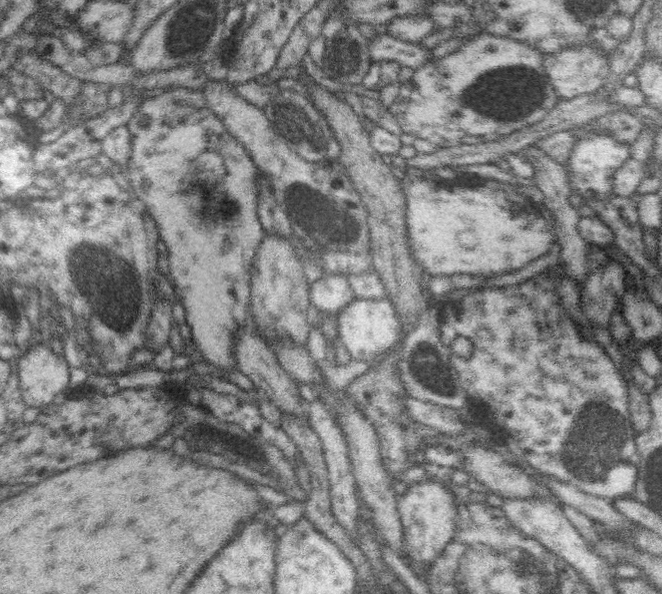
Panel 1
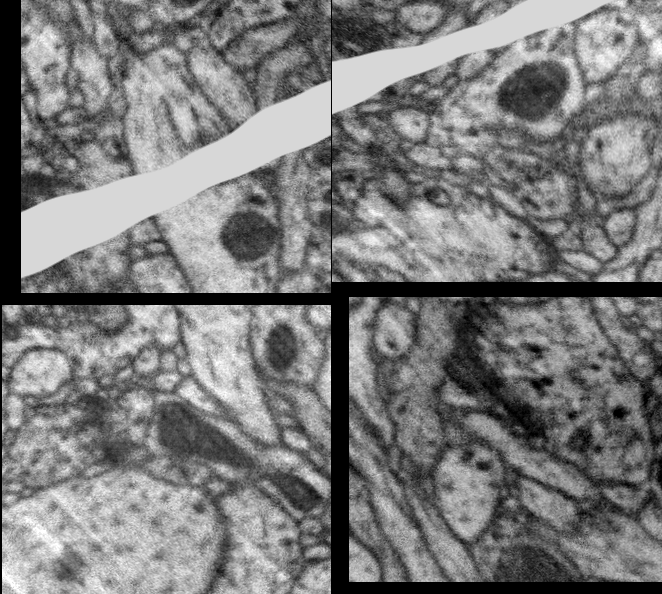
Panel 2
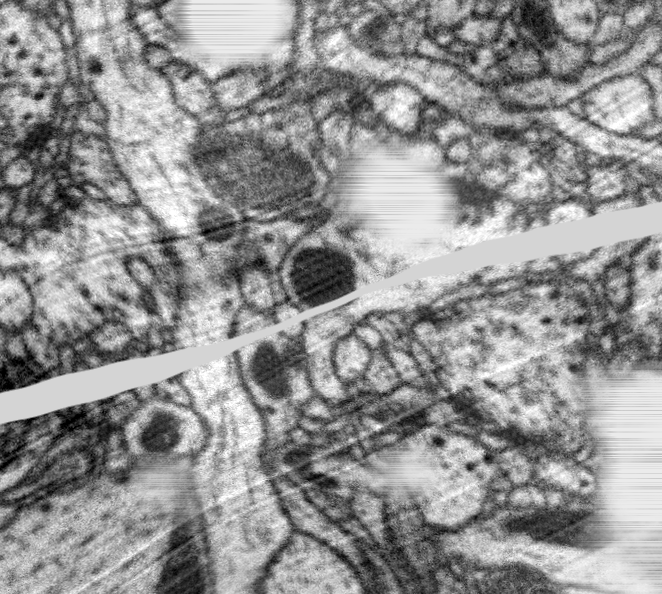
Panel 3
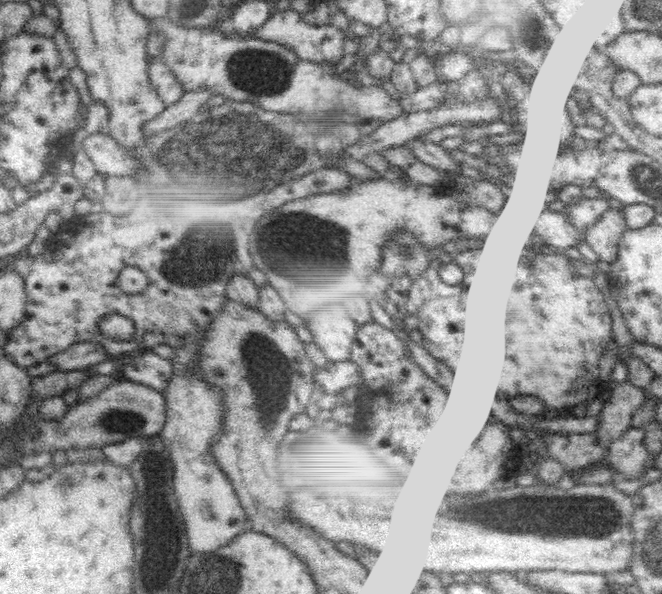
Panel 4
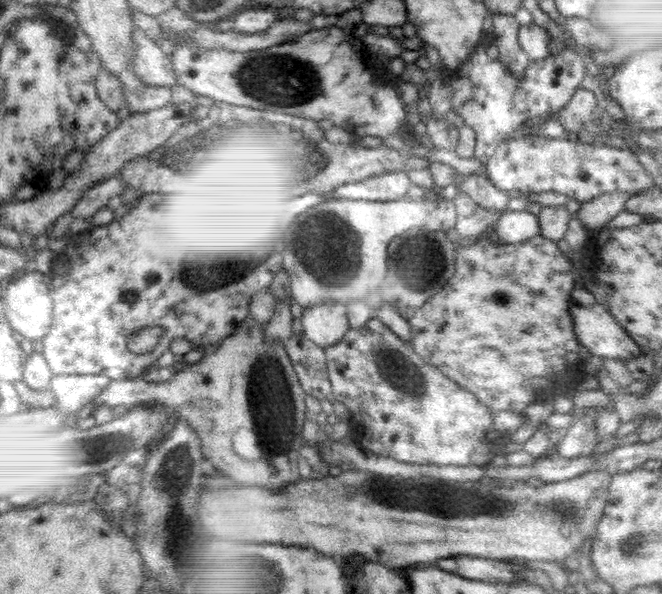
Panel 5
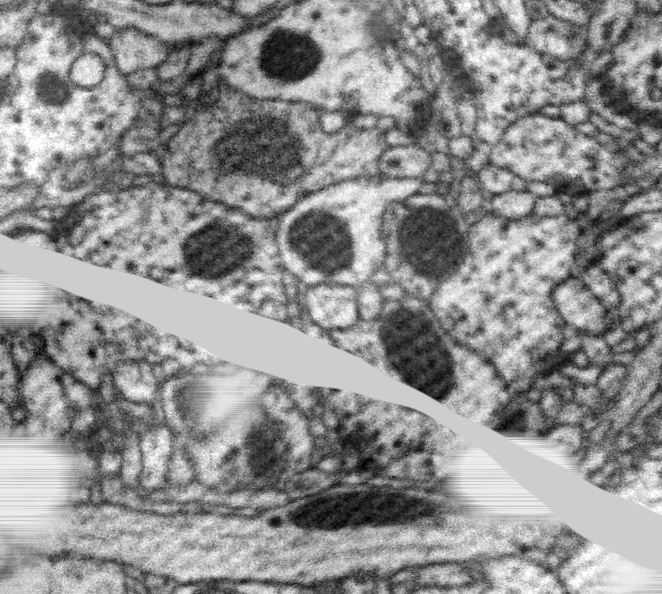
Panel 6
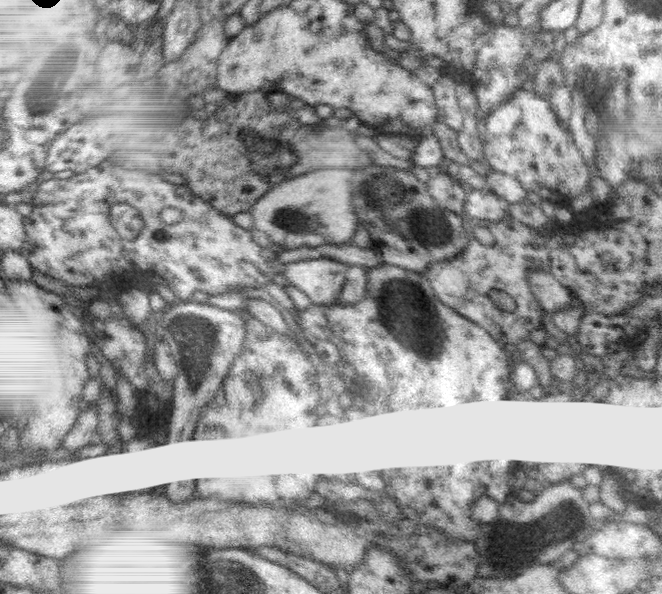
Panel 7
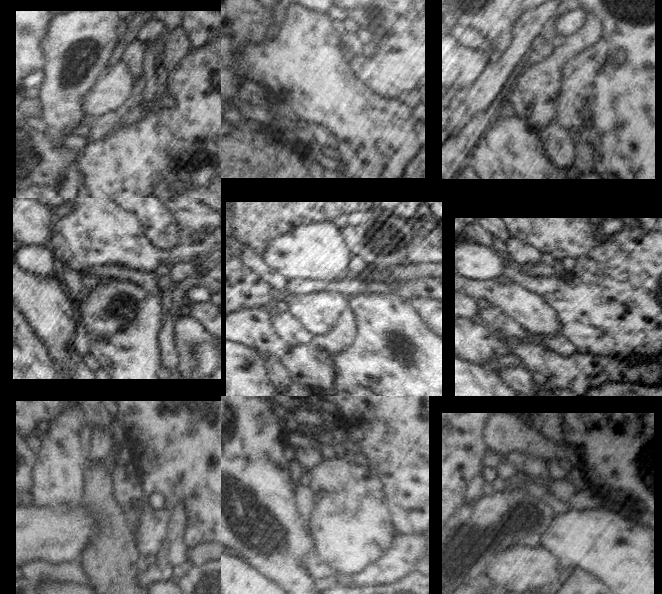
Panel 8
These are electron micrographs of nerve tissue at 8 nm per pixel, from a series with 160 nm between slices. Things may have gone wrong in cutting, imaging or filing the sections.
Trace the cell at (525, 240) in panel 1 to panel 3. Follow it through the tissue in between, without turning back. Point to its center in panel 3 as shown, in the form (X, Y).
(371, 254)

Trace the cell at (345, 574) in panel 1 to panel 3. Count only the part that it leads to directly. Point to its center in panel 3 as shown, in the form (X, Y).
(312, 586)

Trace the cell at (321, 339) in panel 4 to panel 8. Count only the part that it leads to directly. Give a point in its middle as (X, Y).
(319, 310)

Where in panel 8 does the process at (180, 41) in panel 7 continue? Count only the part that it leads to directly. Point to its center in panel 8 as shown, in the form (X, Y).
(203, 22)

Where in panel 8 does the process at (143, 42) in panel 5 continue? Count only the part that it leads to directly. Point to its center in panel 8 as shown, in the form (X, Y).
(107, 94)

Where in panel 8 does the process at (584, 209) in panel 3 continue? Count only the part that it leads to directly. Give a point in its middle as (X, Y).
(474, 261)

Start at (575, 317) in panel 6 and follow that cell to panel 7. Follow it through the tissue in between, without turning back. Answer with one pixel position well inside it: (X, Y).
(550, 294)

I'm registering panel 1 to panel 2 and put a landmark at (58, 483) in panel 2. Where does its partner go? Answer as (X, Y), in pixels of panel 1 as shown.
(53, 478)

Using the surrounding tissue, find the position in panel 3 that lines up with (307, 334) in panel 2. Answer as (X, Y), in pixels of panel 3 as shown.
(293, 339)

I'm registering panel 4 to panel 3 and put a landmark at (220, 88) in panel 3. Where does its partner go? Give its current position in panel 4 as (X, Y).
(210, 86)

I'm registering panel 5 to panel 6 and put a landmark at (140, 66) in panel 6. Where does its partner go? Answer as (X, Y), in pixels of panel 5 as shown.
(124, 72)

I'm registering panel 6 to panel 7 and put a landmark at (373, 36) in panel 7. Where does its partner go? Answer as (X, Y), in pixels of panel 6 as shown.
(389, 32)

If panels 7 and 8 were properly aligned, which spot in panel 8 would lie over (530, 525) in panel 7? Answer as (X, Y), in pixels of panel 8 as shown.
(495, 515)

